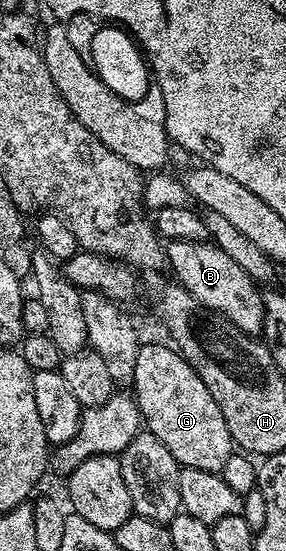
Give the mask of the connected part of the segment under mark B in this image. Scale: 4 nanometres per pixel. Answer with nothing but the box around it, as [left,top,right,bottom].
[165,241,263,336]

